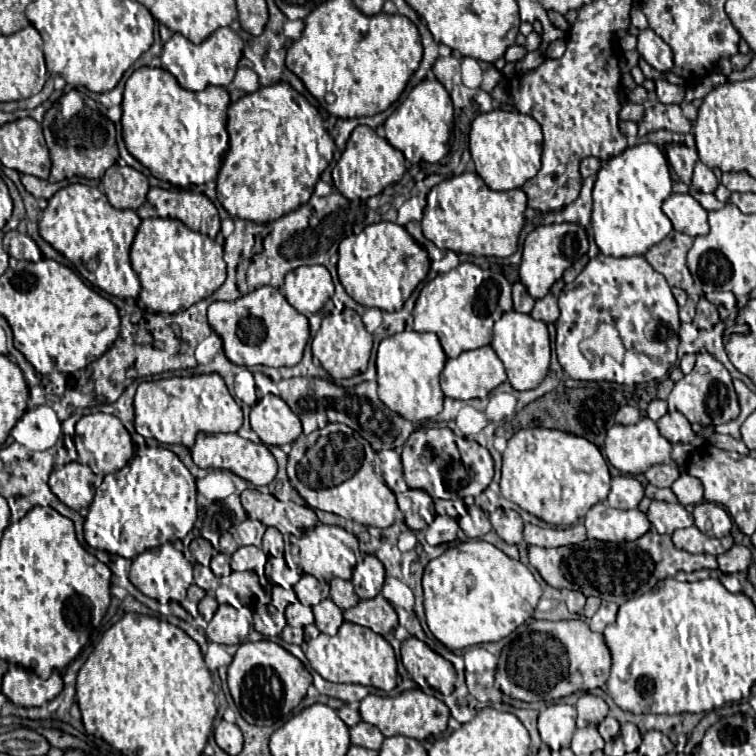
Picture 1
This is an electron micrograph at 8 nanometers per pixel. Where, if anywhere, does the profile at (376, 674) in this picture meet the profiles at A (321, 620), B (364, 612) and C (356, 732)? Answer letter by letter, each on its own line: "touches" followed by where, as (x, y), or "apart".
A: touches (336, 633)
B: touches (367, 627)
C: apart

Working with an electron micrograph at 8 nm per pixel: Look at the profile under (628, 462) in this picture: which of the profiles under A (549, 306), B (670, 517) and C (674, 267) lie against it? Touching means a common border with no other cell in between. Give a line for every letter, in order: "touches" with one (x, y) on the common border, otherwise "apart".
A: apart
B: apart
C: apart

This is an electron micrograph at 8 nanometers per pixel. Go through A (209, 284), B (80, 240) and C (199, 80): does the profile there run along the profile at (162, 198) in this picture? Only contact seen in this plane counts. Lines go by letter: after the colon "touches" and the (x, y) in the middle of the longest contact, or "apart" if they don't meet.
A: touches (183, 223)
B: touches (138, 214)
C: apart

